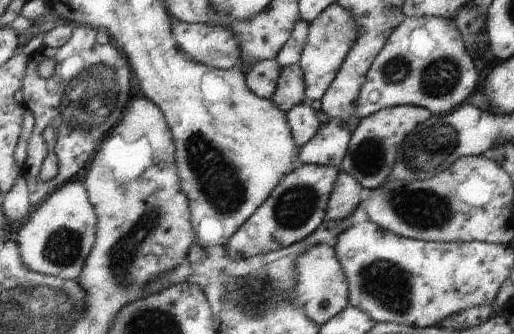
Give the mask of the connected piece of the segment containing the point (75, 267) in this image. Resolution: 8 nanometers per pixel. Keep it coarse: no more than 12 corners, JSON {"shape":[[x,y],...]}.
{"shape":[[84,184],[33,208],[16,243],[41,275],[77,280],[96,242]]}

